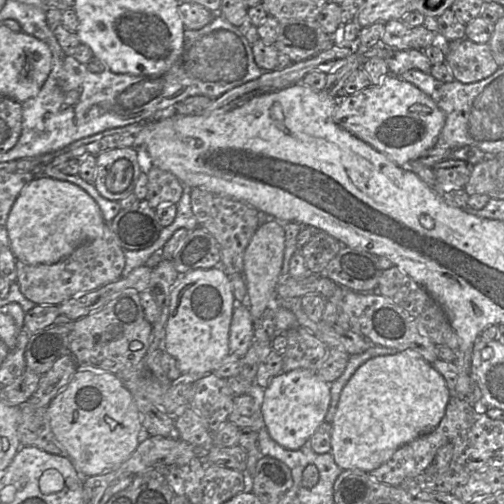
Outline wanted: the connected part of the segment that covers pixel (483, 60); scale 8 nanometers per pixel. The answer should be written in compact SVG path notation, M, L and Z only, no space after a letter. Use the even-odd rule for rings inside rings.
M467 38L451 42L445 63L455 80L464 84L486 79L500 68L488 43L478 44Z

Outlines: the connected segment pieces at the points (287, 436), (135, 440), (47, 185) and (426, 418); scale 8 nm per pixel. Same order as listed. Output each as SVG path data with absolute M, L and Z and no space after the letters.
M294 369L273 377L265 388L262 415L271 438L288 450L297 450L306 444L324 422L331 402L330 383L316 372Z
M78 367L67 386L47 406L52 432L63 446L76 471L83 477L92 477L116 469L138 447L142 429L140 412L131 392L120 378L102 369Z
M43 174L21 190L6 222L11 251L17 260L29 265L57 263L80 245L101 236L104 226L99 206L83 189Z
M399 351L363 363L343 388L332 422L331 453L343 470L369 473L403 445L433 431L451 397L443 376L419 353Z

